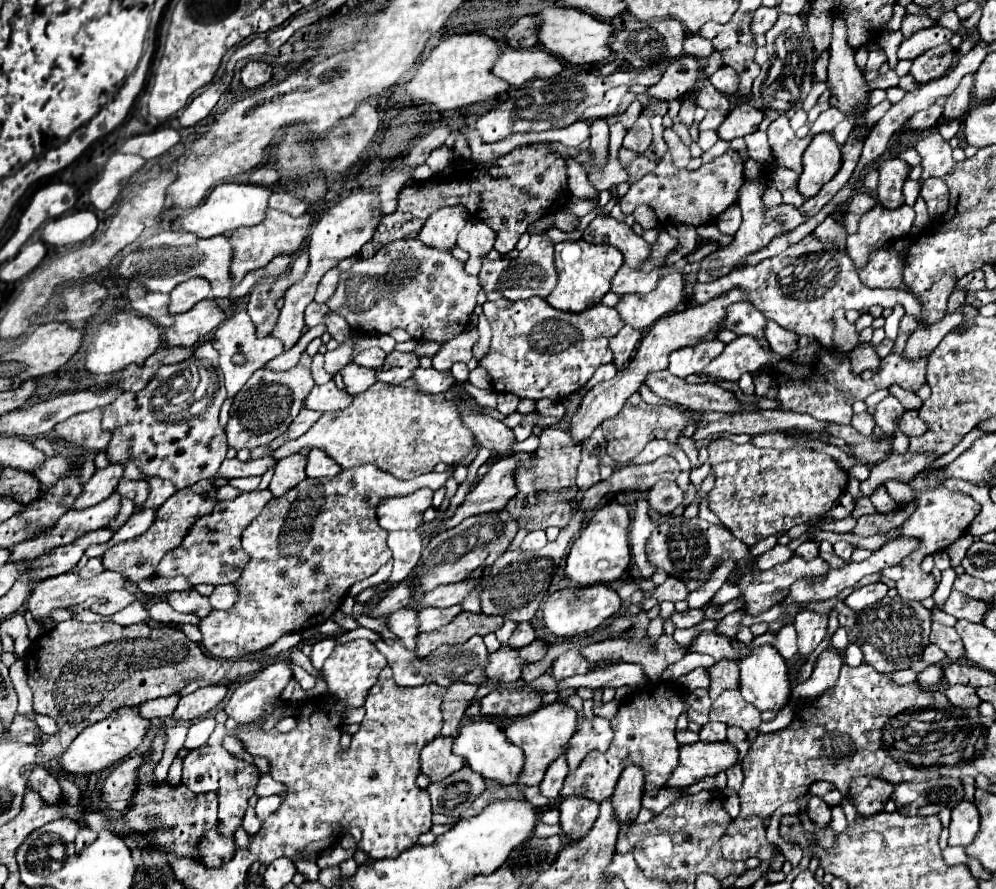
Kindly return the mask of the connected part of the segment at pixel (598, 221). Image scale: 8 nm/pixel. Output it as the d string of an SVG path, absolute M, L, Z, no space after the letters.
M597 216L585 228L583 240L615 246L623 252L625 262L633 270L639 270L639 266L645 262L645 256L649 256L649 244L641 236L637 236L625 222L615 220L613 216Z

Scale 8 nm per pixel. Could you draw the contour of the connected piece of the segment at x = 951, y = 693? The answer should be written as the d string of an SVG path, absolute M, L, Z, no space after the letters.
M955 684L955 686L947 686L943 690L943 696L947 696L947 700L957 706L957 708L977 708L979 706L979 698L975 694L975 688L971 686L963 686L963 684Z

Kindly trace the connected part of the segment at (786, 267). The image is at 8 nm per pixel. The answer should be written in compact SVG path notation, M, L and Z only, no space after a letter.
M805 236L801 242L789 246L775 258L767 258L755 266L741 266L739 270L733 270L729 276L723 276L711 284L697 282L693 286L691 300L695 304L703 304L709 298L713 300L735 286L741 286L747 292L749 302L757 306L757 310L765 318L775 320L779 326L791 332L815 336L819 342L823 342L825 348L833 346L833 314L839 308L867 312L875 304L883 308L901 304L907 314L915 316L921 322L921 306L917 304L917 300L913 300L913 296L909 296L905 290L867 288L865 284L861 284L857 270L853 268L853 260L847 254L839 252L833 244L821 244L811 236Z

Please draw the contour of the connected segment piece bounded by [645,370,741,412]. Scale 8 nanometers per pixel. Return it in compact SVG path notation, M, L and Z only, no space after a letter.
M667 370L651 372L645 378L645 386L657 396L691 410L701 408L703 412L741 412L741 402L733 392L723 390L717 384L691 386L685 380L669 374Z

